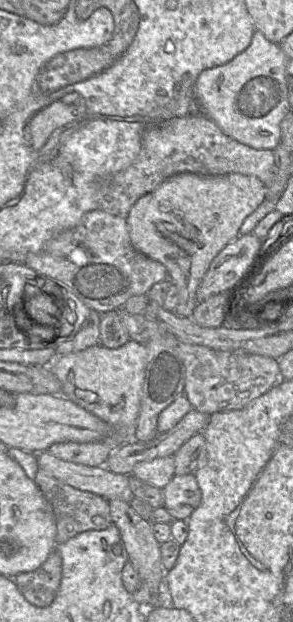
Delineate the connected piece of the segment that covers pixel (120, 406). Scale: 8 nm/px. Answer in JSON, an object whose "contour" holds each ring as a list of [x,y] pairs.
{"contour":[[[132,340],[116,349],[98,343],[82,351],[58,356],[52,363],[52,371],[61,383],[60,395],[106,422],[111,427],[111,434],[97,442],[55,443],[49,447],[48,452],[64,461],[99,467],[104,466],[112,452],[123,444],[137,442],[134,435],[146,363],[146,347]]]}

